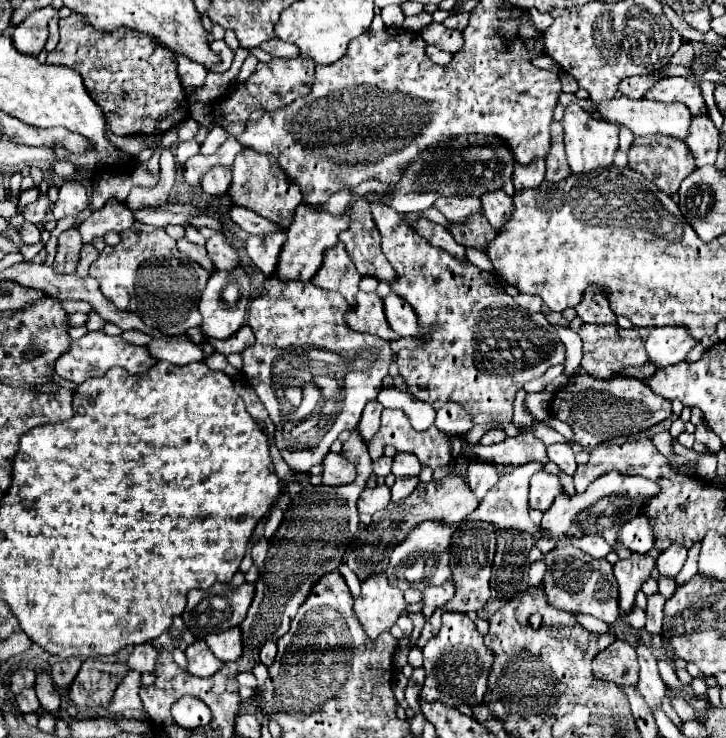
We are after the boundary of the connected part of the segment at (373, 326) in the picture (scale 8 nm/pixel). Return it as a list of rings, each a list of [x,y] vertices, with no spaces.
[[[357,292],[357,304],[345,314],[345,322],[355,332],[369,333],[379,338],[399,338],[391,332],[384,312],[384,303],[375,292]]]

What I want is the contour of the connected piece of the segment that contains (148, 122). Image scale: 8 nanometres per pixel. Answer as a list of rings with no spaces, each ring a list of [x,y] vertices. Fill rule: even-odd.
[[[75,14],[59,20],[59,32],[61,40],[57,48],[47,54],[47,62],[65,64],[81,72],[89,96],[103,110],[107,128],[113,134],[163,134],[187,118],[187,94],[181,86],[173,52],[155,44],[155,40],[147,40],[143,32],[131,32],[131,28],[99,32],[91,28],[83,16]]]

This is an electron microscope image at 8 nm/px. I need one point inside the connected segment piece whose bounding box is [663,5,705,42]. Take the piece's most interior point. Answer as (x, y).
(685, 30)

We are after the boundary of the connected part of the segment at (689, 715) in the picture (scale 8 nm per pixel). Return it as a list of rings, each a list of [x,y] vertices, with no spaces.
[[[675,700],[675,702],[673,702],[673,708],[675,708],[675,712],[683,718],[683,722],[685,722],[685,720],[693,720],[693,718],[697,718],[697,716],[695,716],[695,710],[693,710],[687,702],[685,702],[685,706],[683,706],[681,700]]]

